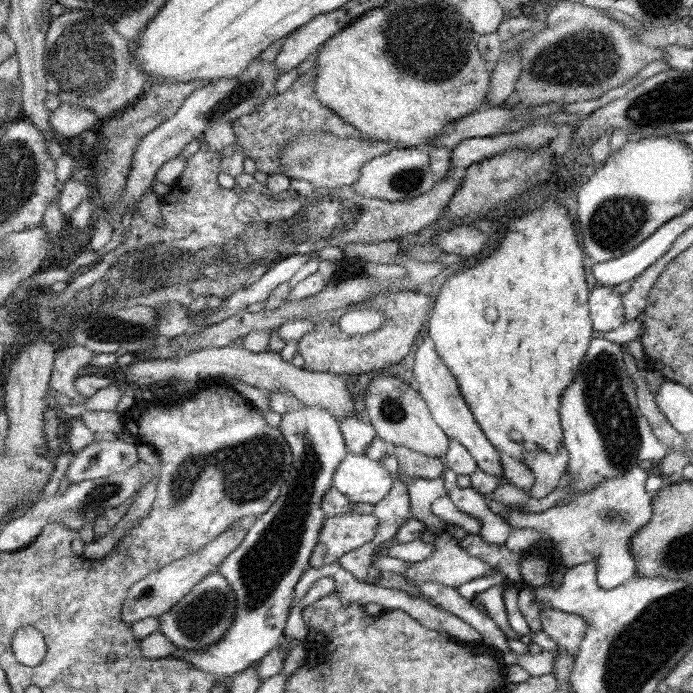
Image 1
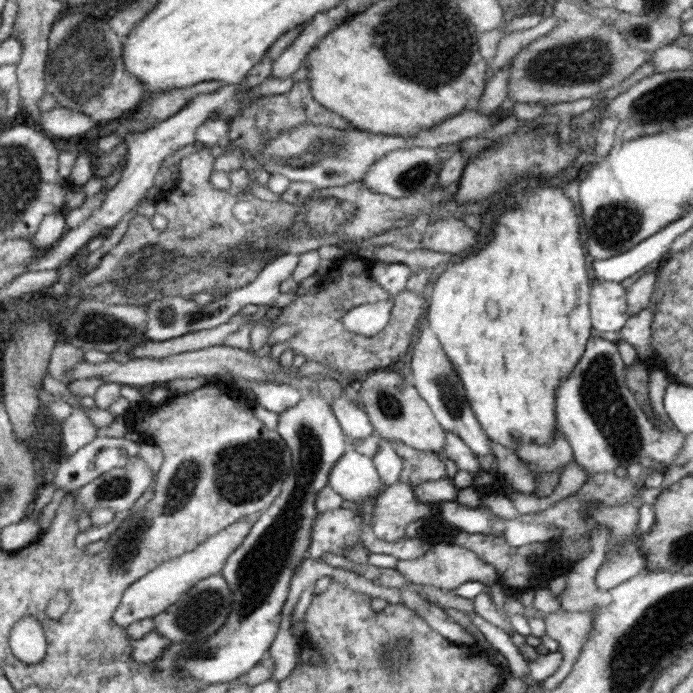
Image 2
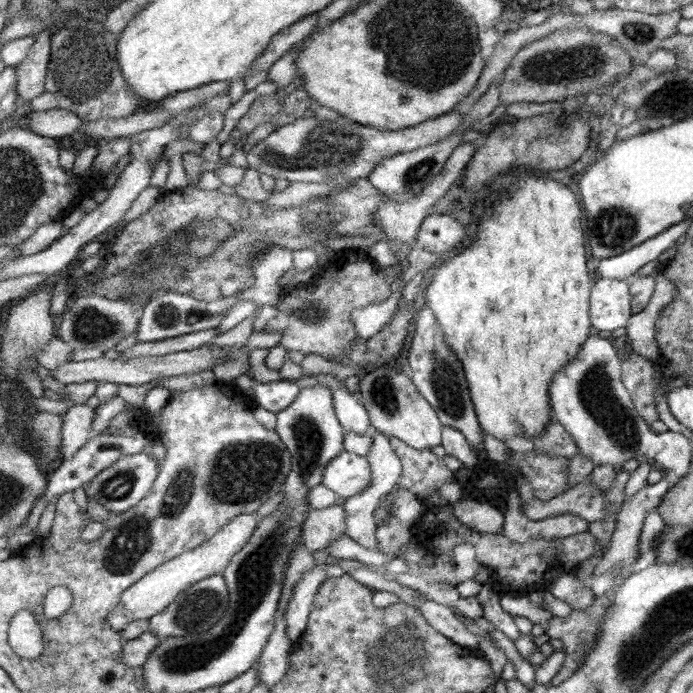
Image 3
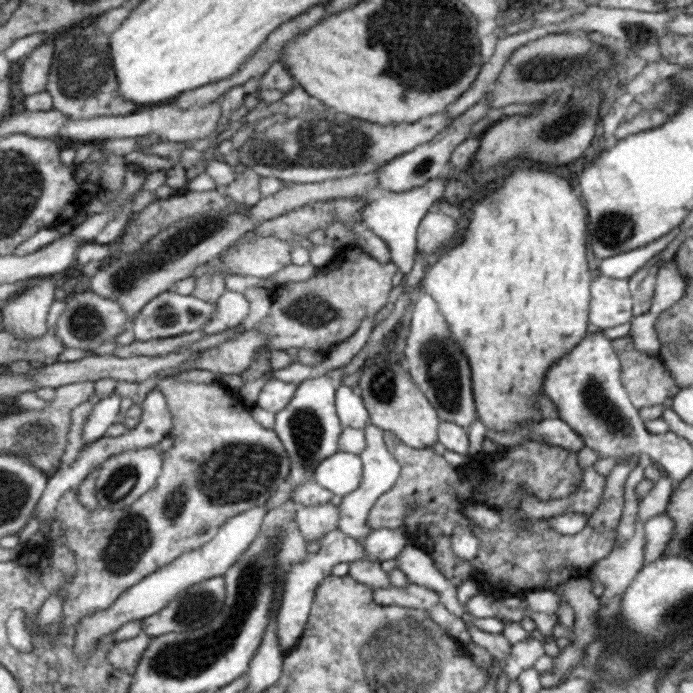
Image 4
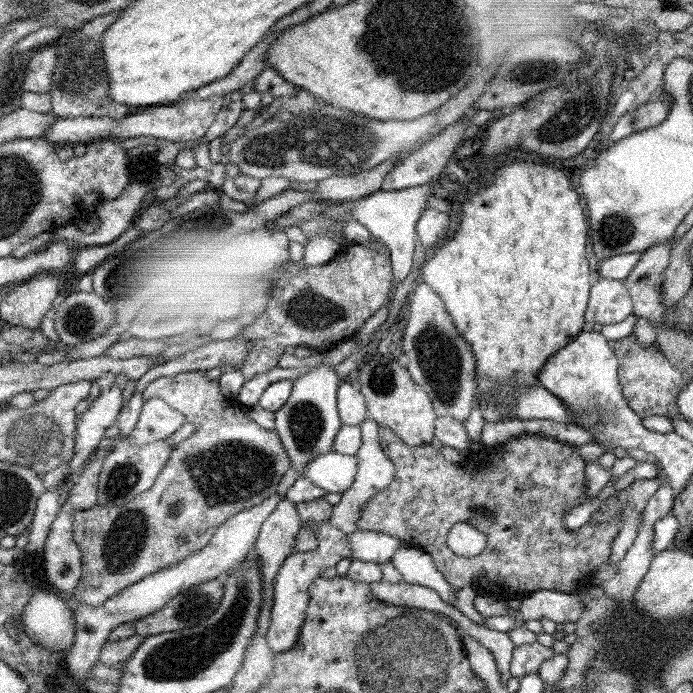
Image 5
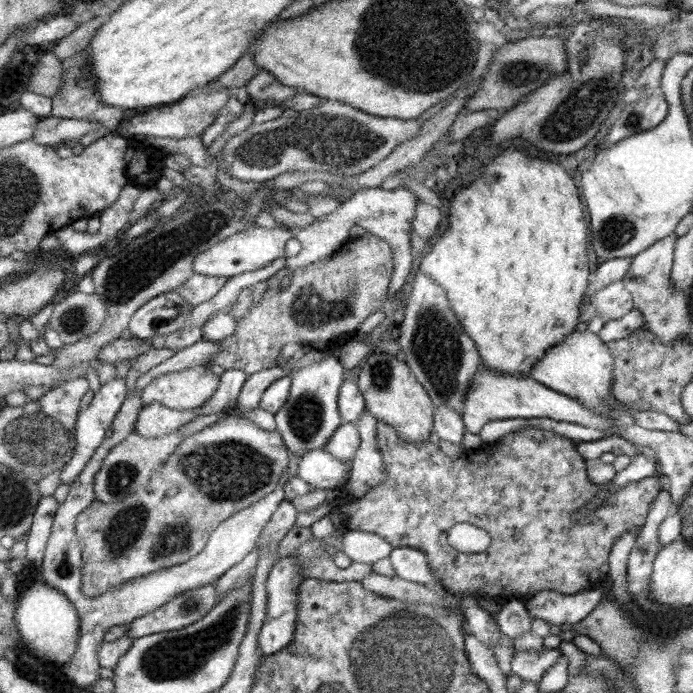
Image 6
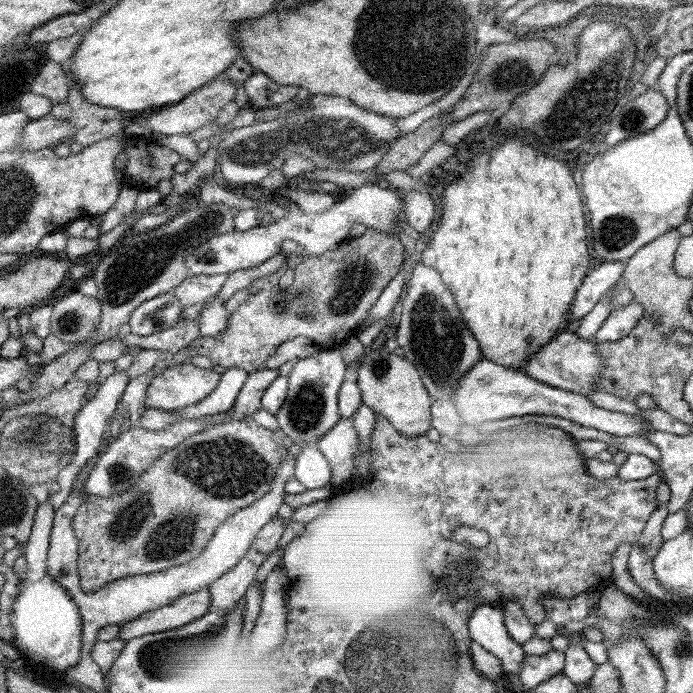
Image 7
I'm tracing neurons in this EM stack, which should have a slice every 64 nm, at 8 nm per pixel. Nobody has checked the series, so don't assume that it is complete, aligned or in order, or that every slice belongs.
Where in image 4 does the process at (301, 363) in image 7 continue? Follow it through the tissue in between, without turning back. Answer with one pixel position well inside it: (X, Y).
(309, 430)

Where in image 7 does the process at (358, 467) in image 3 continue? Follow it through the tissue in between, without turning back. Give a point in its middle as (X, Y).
(311, 471)

